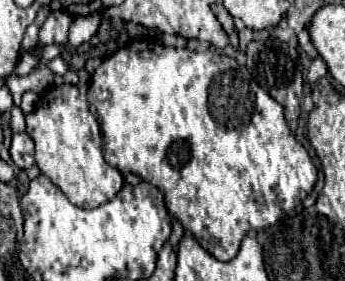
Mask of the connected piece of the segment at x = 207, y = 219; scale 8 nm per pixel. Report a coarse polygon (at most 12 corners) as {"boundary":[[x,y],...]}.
{"boundary":[[133,40],[93,73],[105,161],[219,261],[317,169],[217,51]]}

